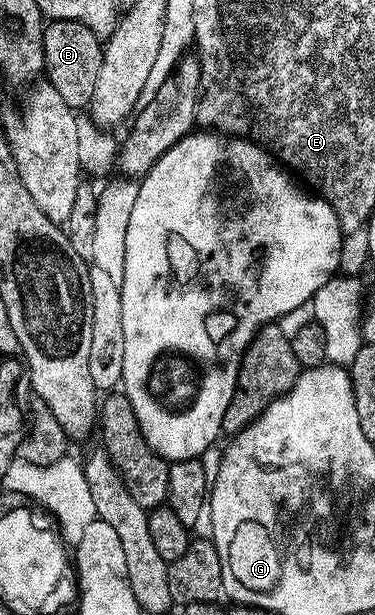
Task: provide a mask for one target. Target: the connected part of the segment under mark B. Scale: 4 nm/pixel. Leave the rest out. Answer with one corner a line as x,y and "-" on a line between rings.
52,19
45,24
43,76
54,87
54,91
58,91
62,103
69,105
73,111
84,111
91,105
98,71
102,66
103,51
101,38
96,37
90,27
82,23

